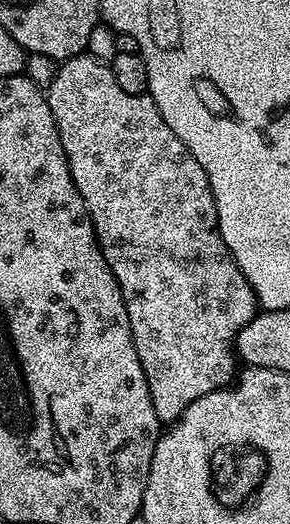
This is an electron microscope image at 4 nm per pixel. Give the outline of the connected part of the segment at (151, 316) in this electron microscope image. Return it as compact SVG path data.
M82 53L64 60L55 73L55 81L47 89L47 98L51 105L51 117L55 117L55 125L59 129L61 144L71 169L71 177L85 199L87 218L93 222L93 232L97 234L97 243L101 247L103 257L115 277L121 290L123 305L127 309L127 321L131 321L131 333L135 341L135 349L139 353L139 361L143 365L143 373L147 377L147 389L151 393L151 405L162 424L172 425L180 419L182 413L191 405L191 401L199 401L207 393L217 391L221 387L230 386L235 379L235 344L239 329L253 320L259 308L257 298L251 285L237 268L237 262L231 257L227 245L217 228L217 210L215 197L211 193L211 185L207 181L207 173L203 173L203 165L191 157L187 145L175 137L175 132L167 126L167 121L159 113L159 105L148 93L136 95L119 89L119 81L115 81L112 66L108 62L100 63L90 53Z

